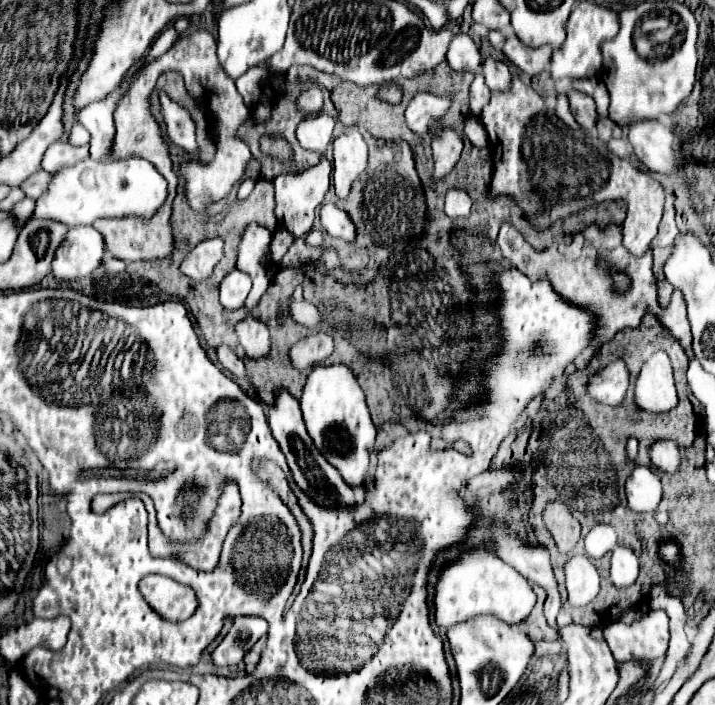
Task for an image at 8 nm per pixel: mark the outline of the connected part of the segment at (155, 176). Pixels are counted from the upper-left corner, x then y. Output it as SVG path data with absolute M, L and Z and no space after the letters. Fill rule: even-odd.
M86 158L74 166L54 172L46 192L38 198L32 218L56 220L66 226L92 224L96 218L116 218L128 214L150 216L166 198L166 182L150 162L128 158L118 162L94 162Z

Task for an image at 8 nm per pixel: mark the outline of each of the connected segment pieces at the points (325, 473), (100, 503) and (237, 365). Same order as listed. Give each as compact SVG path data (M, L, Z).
M284 386L276 388L274 404L268 408L268 424L270 424L270 430L272 430L274 438L276 438L276 442L280 444L280 450L284 452L284 456L288 460L288 466L290 466L290 470L294 474L296 484L304 492L308 492L308 496L316 498L316 502L320 502L324 506L338 506L338 504L352 506L356 502L352 488L344 482L344 478L340 476L340 472L336 468L332 468L322 458L322 454L314 446L312 438L306 432L306 426L304 426L304 420L302 420L302 412L300 412L298 400Z
M128 492L104 495L98 494L96 495L96 498L94 498L94 502L91 504L91 509L94 510L94 513L96 514L102 514L114 504L127 498L129 498Z
M220 344L220 346L216 348L216 352L218 352L218 360L220 360L220 364L222 364L228 372L232 372L234 376L244 376L244 378L246 378L246 368L244 368L242 360L240 360L228 346Z

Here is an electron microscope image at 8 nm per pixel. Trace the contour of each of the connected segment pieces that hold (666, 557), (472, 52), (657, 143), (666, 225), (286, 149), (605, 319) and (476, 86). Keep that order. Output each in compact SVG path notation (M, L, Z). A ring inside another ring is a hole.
M664 542L662 546L660 546L660 558L664 560L664 562L678 562L678 558L680 558L680 548L676 546L676 542Z
M456 34L450 42L446 62L454 70L470 70L470 72L480 72L480 62L482 56L478 52L478 46L468 34Z
M634 120L628 122L628 140L634 146L638 160L652 172L668 174L676 168L672 144L672 128L660 124L658 120Z
M666 194L664 214L662 214L662 220L660 220L660 226L658 226L658 234L656 234L654 242L652 242L652 248L672 244L676 236L678 236L678 226L674 222L674 204L672 204L672 196Z
M264 136L260 140L260 150L268 156L274 156L274 158L280 158L280 160L286 160L286 158L292 158L292 148L288 146L288 142L282 138L282 136Z
M610 222L606 226L606 230L612 228L614 232L614 240L606 240L604 230L600 230L598 226L588 226L580 234L572 236L572 242L566 244L566 250L558 250L564 242L562 238L556 240L548 250L534 250L524 238L522 234L510 226L510 224L502 224L500 232L498 232L498 244L502 250L502 256L506 260L510 260L516 268L524 270L524 274L528 274L530 278L540 278L540 274L548 274L548 280L556 286L556 290L560 294L564 294L564 298L576 302L578 306L584 306L586 310L592 310L592 314L596 314L596 346L608 342L618 330L622 328L638 328L642 324L642 318L650 312L658 318L658 322L672 330L674 338L678 338L684 354L692 360L692 334L688 330L688 320L686 320L686 306L684 306L684 294L682 290L676 290L670 304L662 306L658 302L658 290L656 290L656 274L652 270L652 248L636 258L632 256L628 250L624 250L622 244L622 224L614 224ZM596 254L602 254L604 258L608 258L608 262L612 262L612 266L620 266L620 270L624 270L626 274L630 274L632 278L632 290L628 294L612 294L612 290L608 290L608 278L604 278L604 274L600 274L600 270L596 270Z
M476 78L470 86L470 113L478 116L482 112L482 108L488 104L488 98L490 98L488 86L484 84L482 78Z

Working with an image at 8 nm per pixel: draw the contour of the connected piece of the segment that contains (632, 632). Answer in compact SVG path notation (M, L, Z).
M646 612L646 616L634 624L610 624L606 628L606 640L608 646L614 654L614 658L618 662L630 660L630 658L646 658L646 660L654 660L666 654L668 650L668 616L664 612Z

